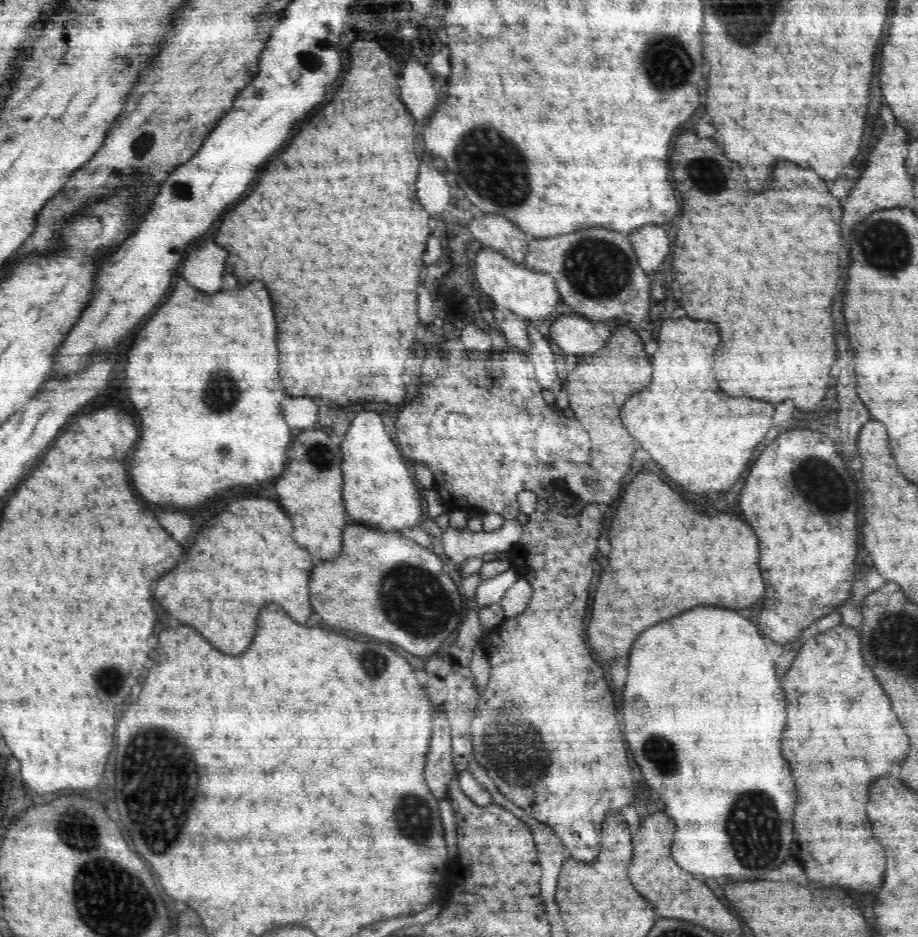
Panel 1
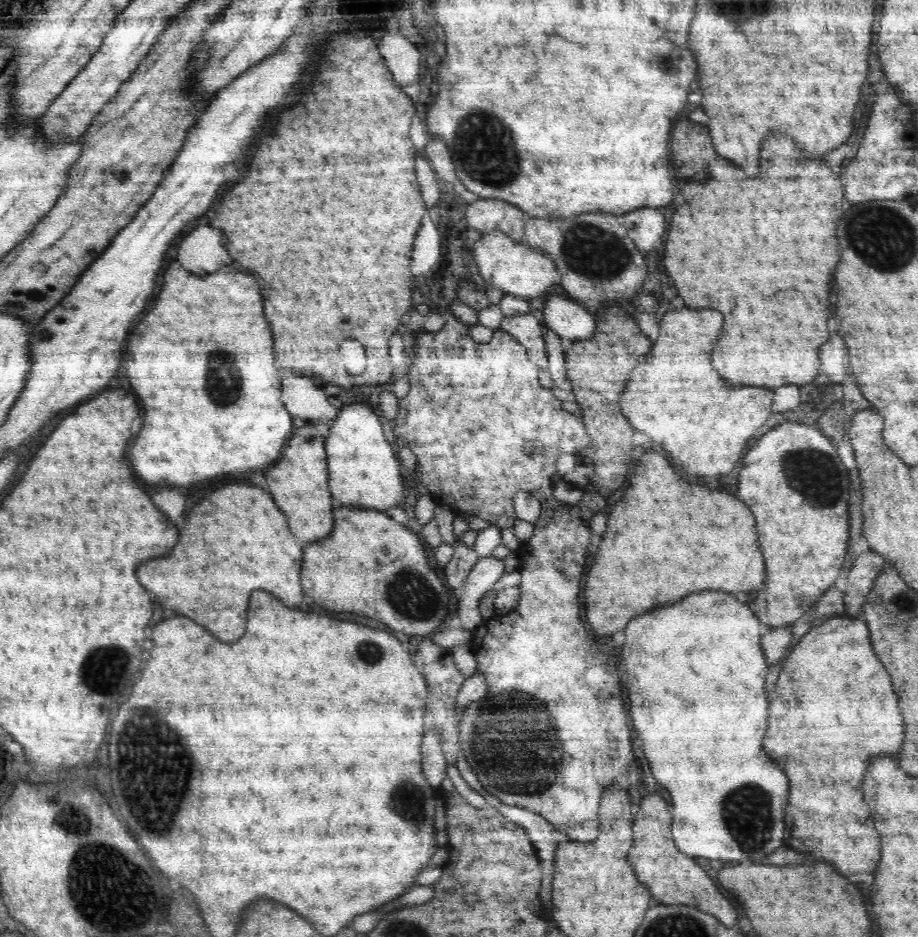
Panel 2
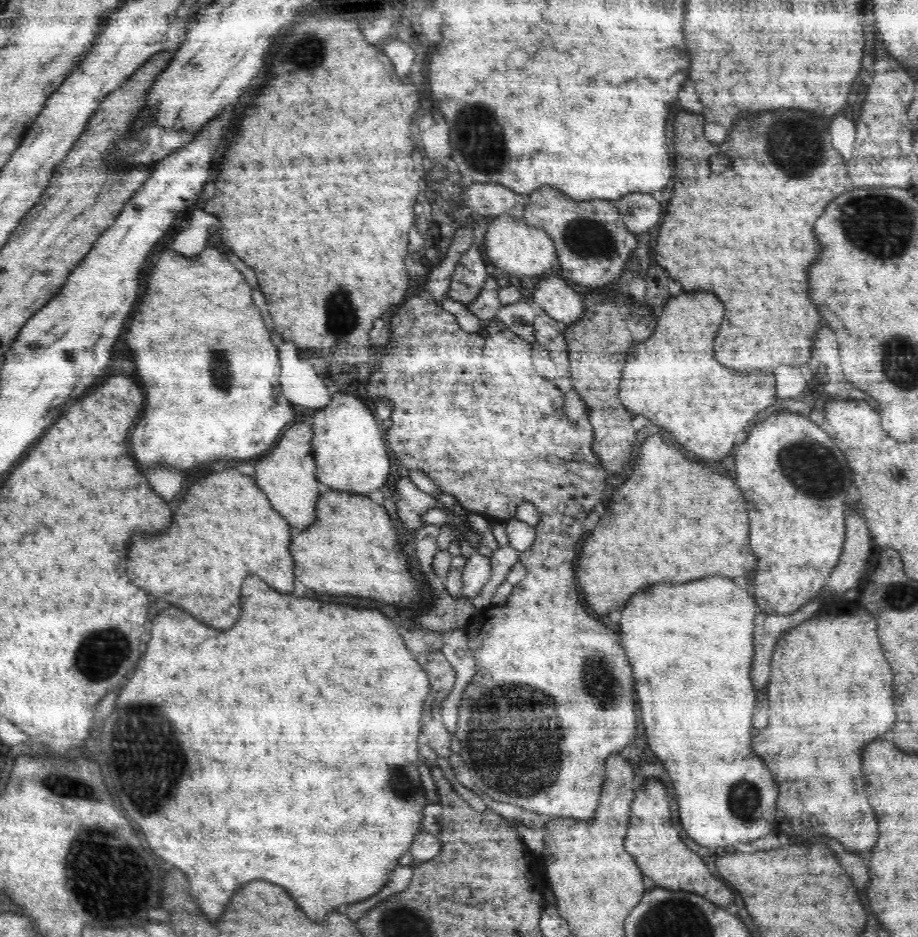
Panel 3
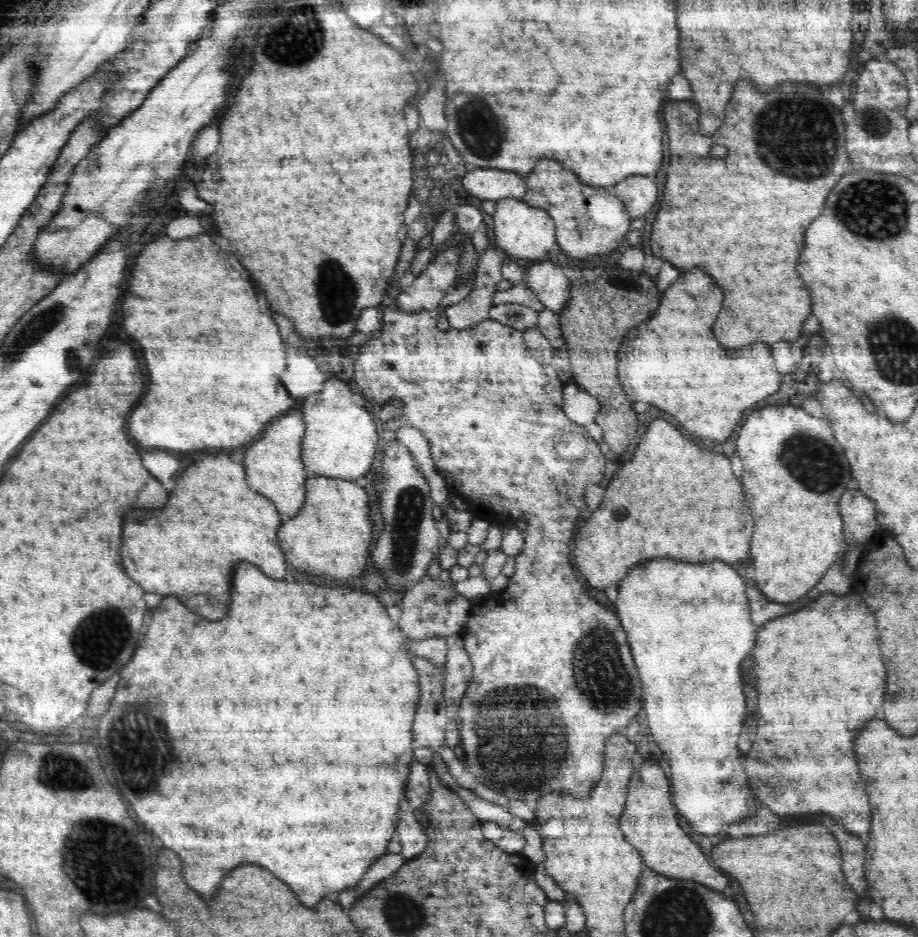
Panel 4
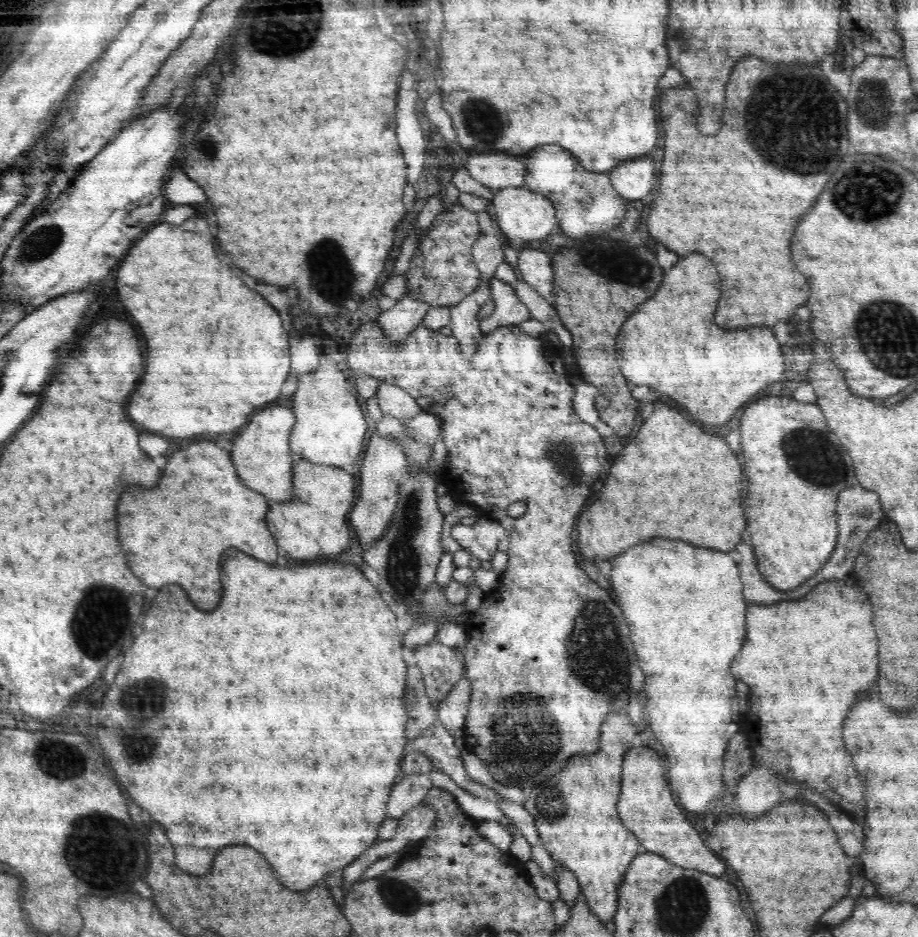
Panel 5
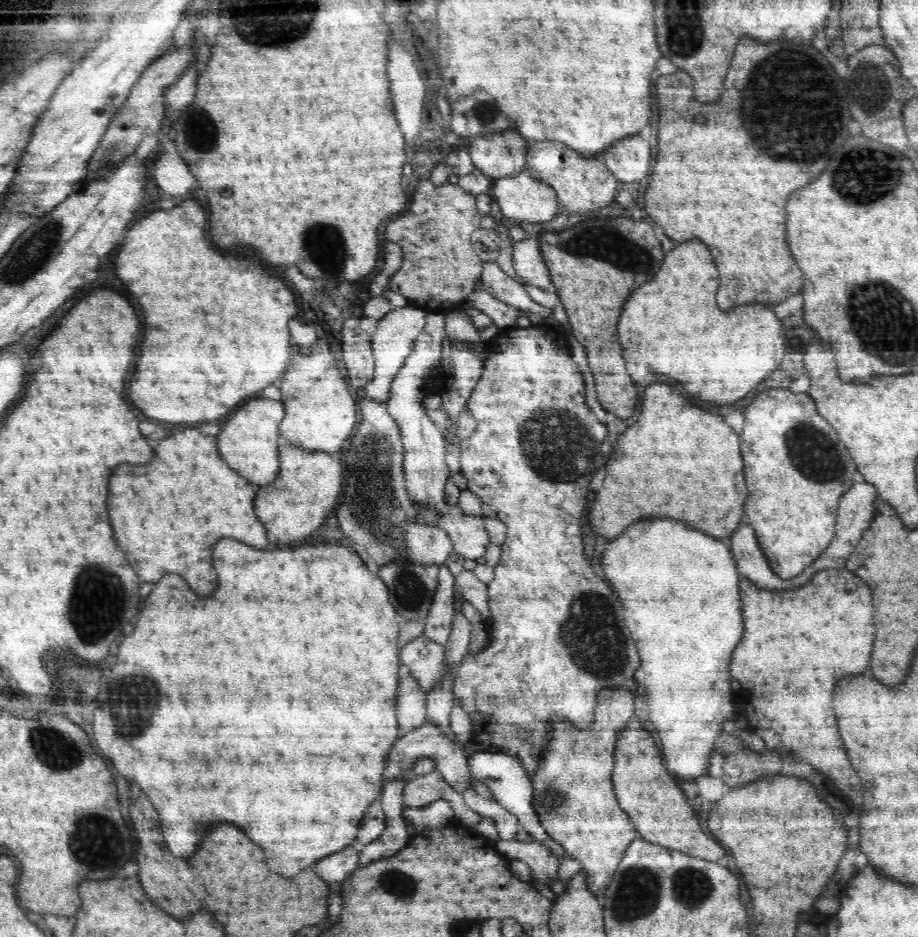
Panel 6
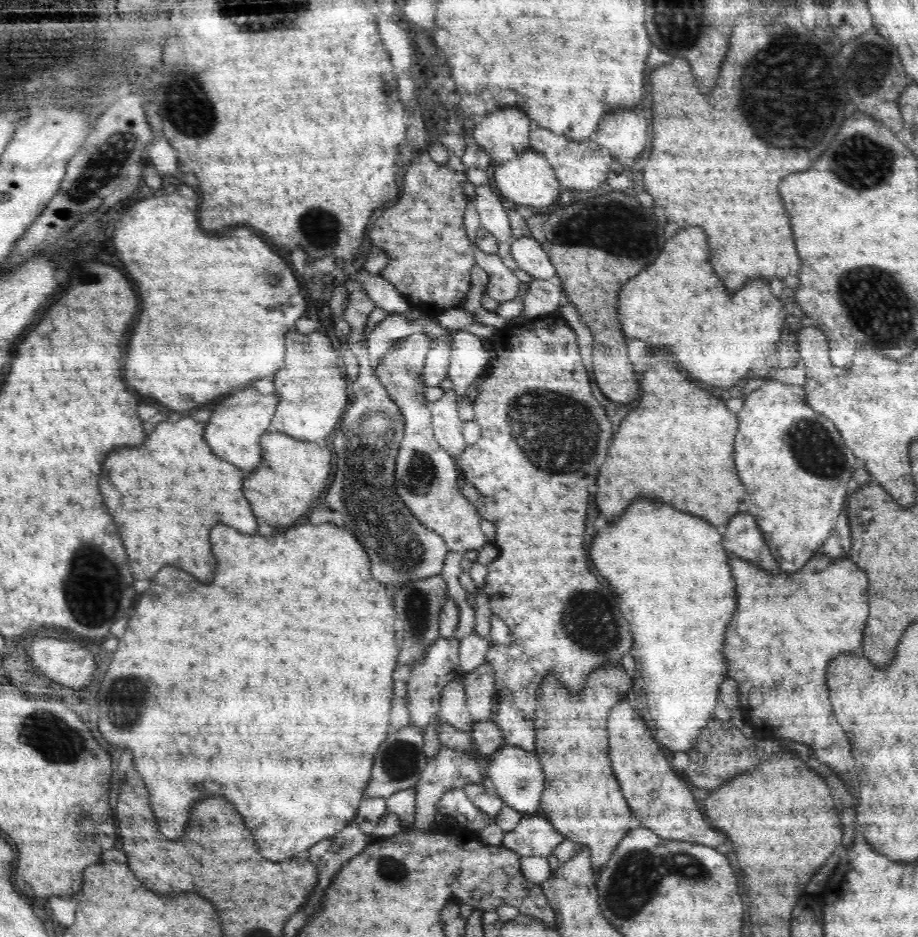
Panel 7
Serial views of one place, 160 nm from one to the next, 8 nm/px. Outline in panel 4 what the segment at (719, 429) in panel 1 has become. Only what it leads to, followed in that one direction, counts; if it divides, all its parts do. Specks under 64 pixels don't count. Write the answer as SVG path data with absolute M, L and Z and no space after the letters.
M692 270L668 288L656 316L631 329L617 350L618 378L629 400L656 406L680 422L690 436L714 442L726 442L744 412L778 392L782 383L766 344L746 346L736 356L728 356L720 348L714 338L714 322L718 318L714 314L720 314L720 308L722 290L708 274Z

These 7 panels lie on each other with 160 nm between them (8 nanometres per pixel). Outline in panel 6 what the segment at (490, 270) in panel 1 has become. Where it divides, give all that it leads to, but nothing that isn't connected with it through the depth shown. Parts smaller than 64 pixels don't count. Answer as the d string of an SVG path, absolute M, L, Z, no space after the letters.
M525 169L517 174L498 178L491 186L490 195L498 203L502 214L511 224L542 224L554 220L560 206L555 190L545 182L540 182L530 176L529 170Z

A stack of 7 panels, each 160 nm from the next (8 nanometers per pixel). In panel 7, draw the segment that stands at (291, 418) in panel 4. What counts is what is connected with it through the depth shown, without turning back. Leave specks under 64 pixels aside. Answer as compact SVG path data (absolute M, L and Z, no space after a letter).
M252 386L230 394L234 394L234 396L226 398L214 408L210 424L206 424L204 438L206 438L208 446L214 450L214 454L218 454L222 460L232 462L234 466L243 469L245 473L252 473L254 468L258 468L262 462L260 440L263 434L269 432L279 398L275 393L261 394Z

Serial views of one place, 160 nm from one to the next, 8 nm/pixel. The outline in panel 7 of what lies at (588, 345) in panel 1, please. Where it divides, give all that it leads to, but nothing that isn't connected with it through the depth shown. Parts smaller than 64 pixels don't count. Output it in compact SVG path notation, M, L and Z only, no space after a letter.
M530 234L519 237L511 244L511 254L520 270L537 280L549 280L555 276L555 268L541 244Z

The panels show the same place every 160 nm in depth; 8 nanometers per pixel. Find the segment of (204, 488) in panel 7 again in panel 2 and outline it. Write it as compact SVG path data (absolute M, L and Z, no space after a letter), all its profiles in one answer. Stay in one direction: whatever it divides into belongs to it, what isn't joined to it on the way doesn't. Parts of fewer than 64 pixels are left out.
M228 484L194 506L188 514L184 530L180 532L178 546L166 558L142 564L136 576L152 594L156 594L156 600L164 608L178 610L180 616L188 616L190 620L202 624L220 642L236 642L246 632L246 612L254 590L272 592L286 606L298 608L302 604L302 548L302 542L290 534L285 514L280 512L268 492L258 486Z

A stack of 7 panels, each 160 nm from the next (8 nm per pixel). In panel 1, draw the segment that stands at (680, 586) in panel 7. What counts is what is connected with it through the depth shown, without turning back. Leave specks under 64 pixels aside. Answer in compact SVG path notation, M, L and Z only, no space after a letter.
M694 608L670 622L648 628L632 646L627 669L623 688L624 738L644 780L650 788L660 790L658 796L665 804L664 811L674 818L674 861L701 880L722 876L742 880L768 878L770 868L778 870L792 854L794 826L790 824L796 786L790 764L780 752L786 726L786 694L782 694L761 631L738 612Z

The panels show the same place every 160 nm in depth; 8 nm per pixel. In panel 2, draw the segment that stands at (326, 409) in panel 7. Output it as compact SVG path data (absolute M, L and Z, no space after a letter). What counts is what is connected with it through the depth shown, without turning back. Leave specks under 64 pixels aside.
M350 404L339 410L331 427L322 427L326 441L326 457L328 457L328 487L332 493L334 507L348 506L358 509L378 510L385 512L388 508L403 507L405 478L400 475L400 463L396 453L384 436L384 428L376 412L366 404Z

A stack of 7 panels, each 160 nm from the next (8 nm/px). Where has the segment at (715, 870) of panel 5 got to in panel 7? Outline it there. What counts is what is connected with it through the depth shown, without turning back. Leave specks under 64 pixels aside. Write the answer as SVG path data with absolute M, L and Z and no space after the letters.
M618 702L608 717L609 756L635 824L653 830L660 838L678 842L696 842L704 846L722 846L724 834L712 830L696 805L697 793L680 779L666 760L666 755L646 727L647 717L640 705Z

